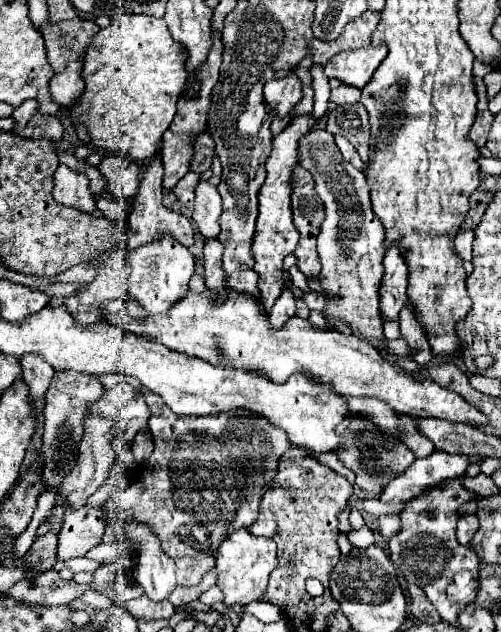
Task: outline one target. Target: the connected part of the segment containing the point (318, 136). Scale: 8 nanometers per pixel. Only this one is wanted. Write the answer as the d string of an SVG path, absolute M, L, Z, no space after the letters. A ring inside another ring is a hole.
M314 128L300 144L302 168L310 170L316 180L316 192L320 194L326 210L318 234L318 256L322 262L320 286L326 296L324 318L328 324L346 322L350 334L362 334L386 344L380 314L380 284L384 276L384 228L372 210L370 186L362 170L344 162L334 136L326 130Z

